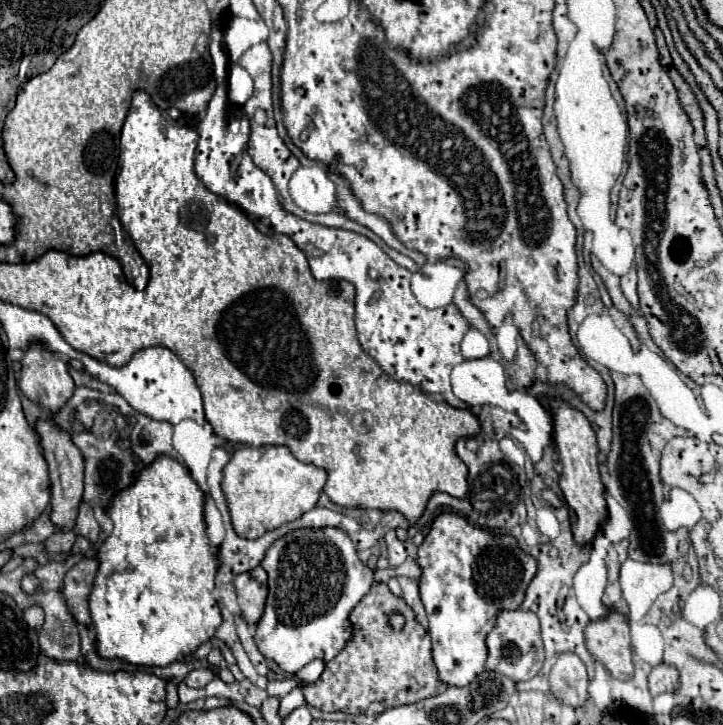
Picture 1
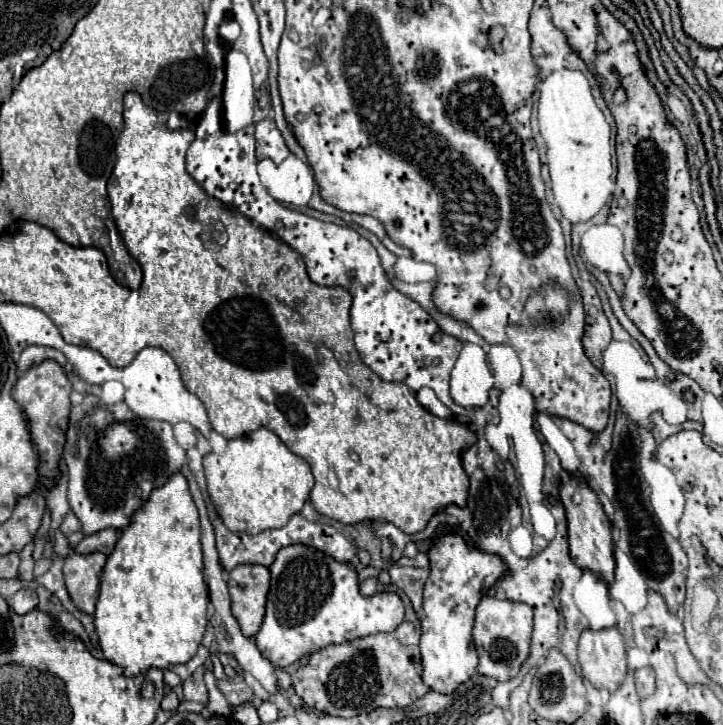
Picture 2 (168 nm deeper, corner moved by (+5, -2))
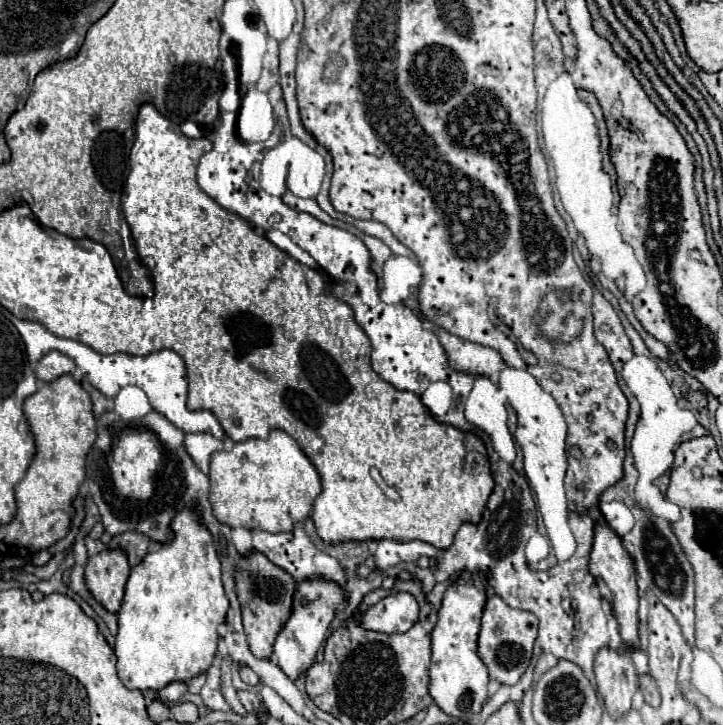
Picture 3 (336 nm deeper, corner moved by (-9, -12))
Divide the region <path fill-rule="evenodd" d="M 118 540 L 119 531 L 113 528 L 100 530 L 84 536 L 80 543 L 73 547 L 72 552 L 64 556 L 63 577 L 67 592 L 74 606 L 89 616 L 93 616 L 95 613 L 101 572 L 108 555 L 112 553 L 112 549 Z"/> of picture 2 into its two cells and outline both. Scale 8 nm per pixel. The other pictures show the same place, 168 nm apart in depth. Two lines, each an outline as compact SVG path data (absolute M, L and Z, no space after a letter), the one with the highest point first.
M113 528L100 530L94 534L84 536L80 540L80 543L76 544L76 547L73 547L72 552L82 555L100 552L108 557L118 540L119 531Z
M71 552L64 559L63 577L72 603L81 612L93 616L107 557L100 552L86 555Z

